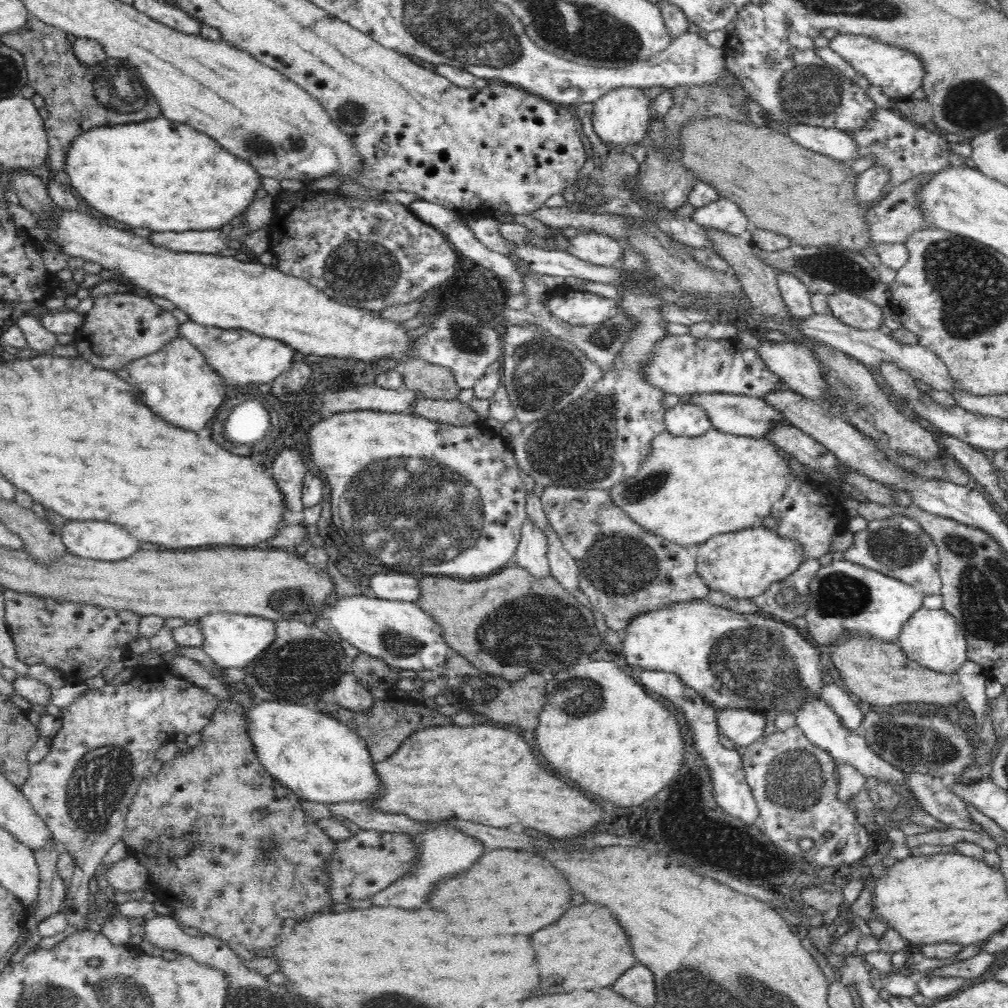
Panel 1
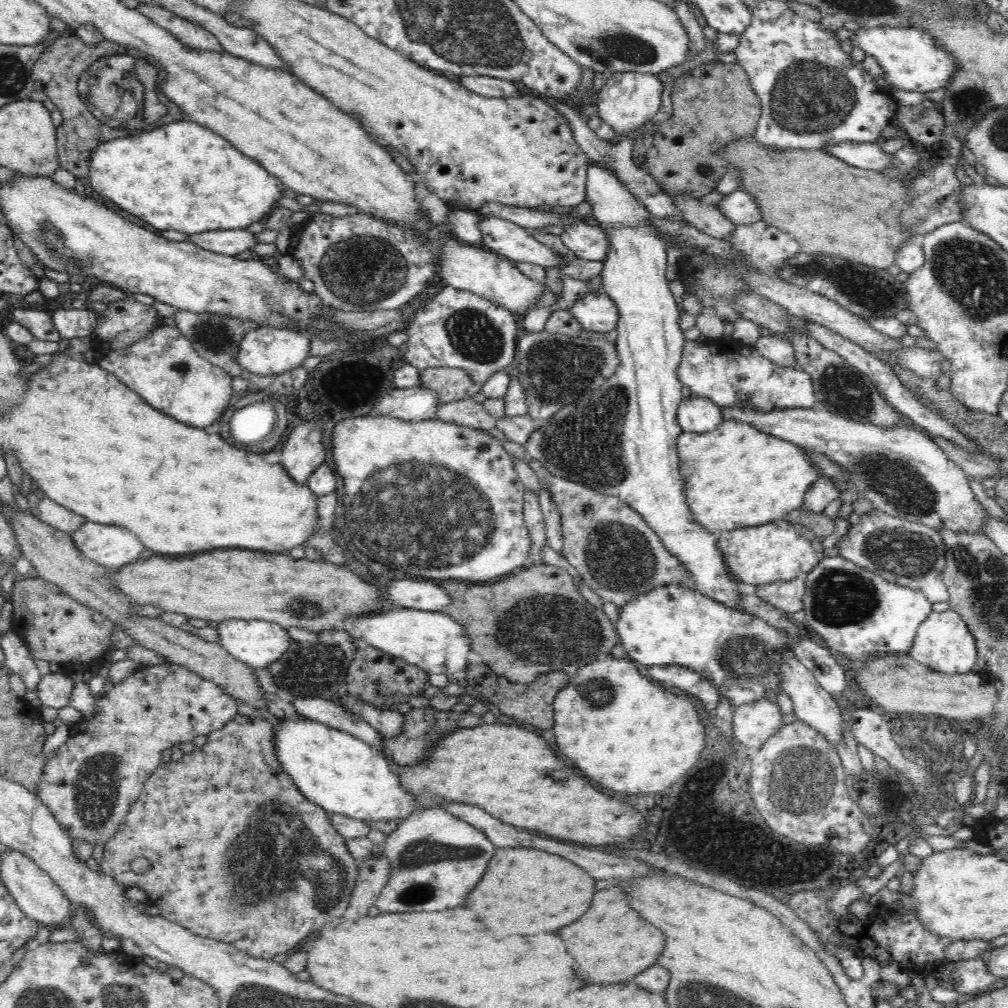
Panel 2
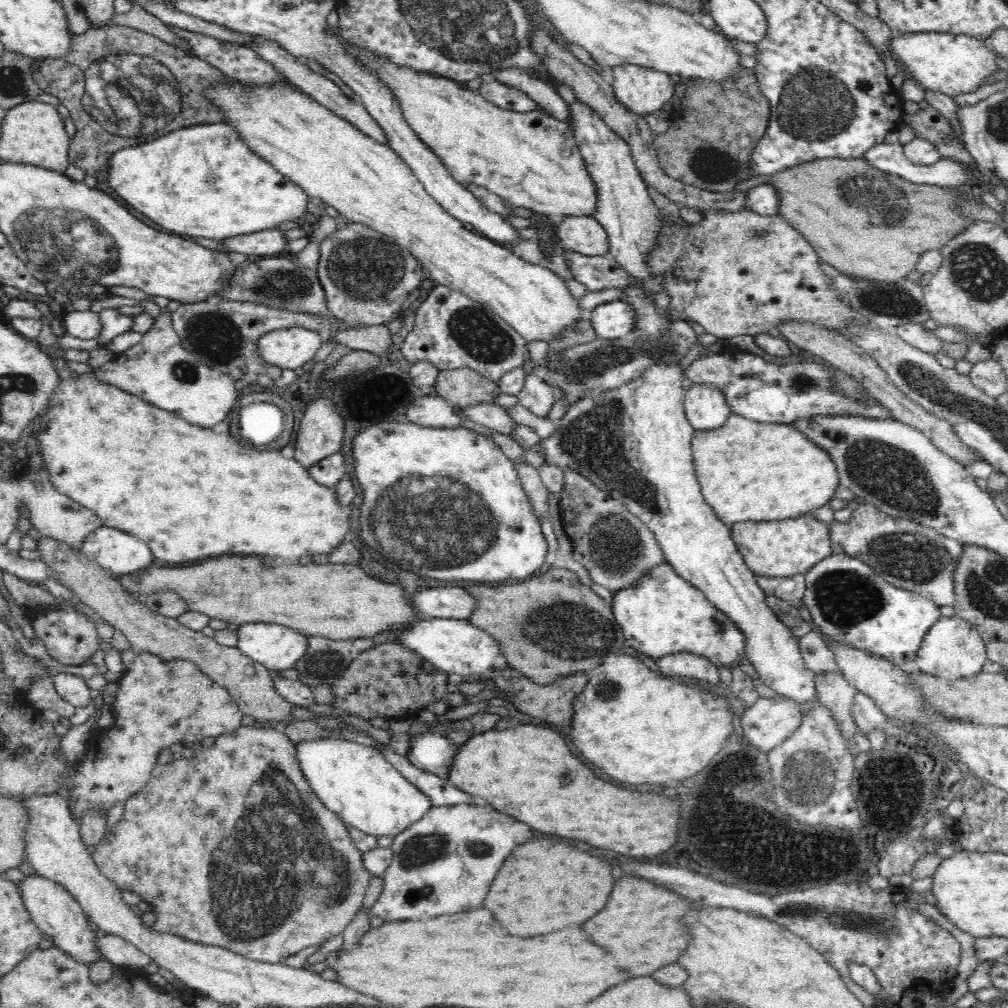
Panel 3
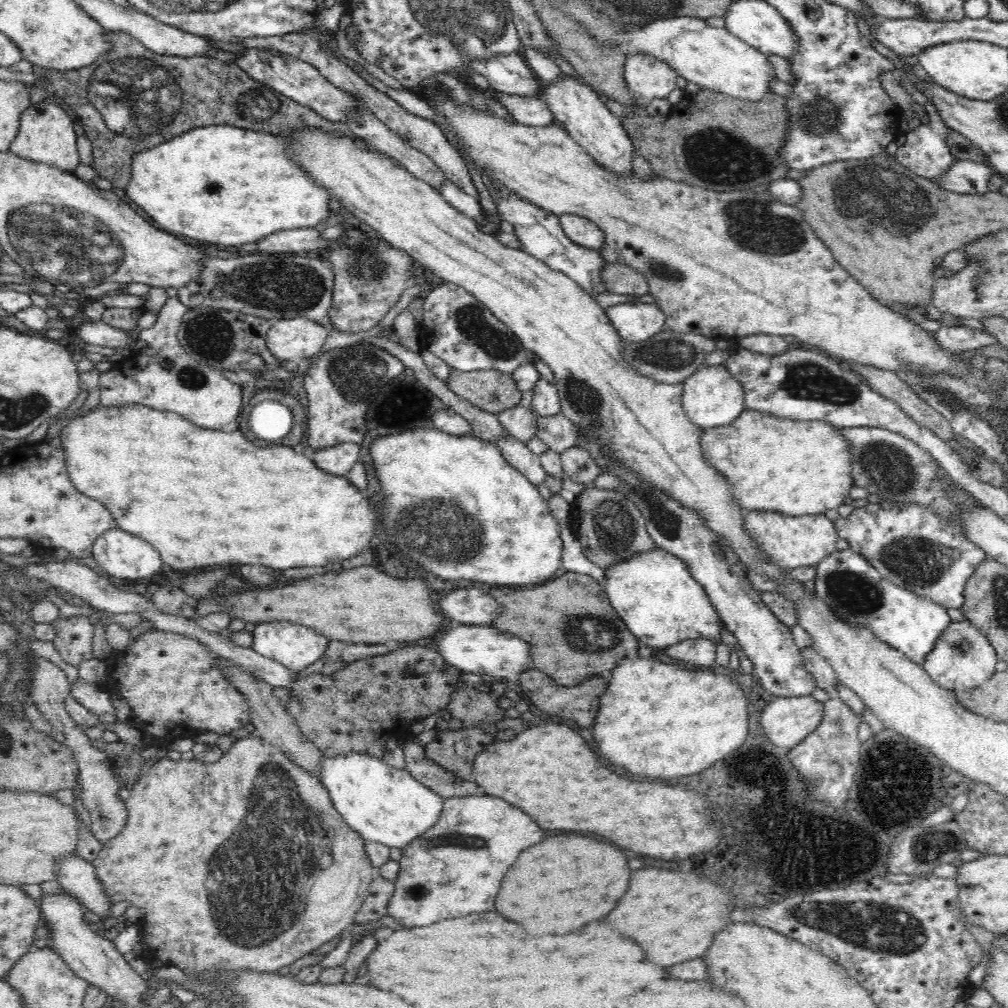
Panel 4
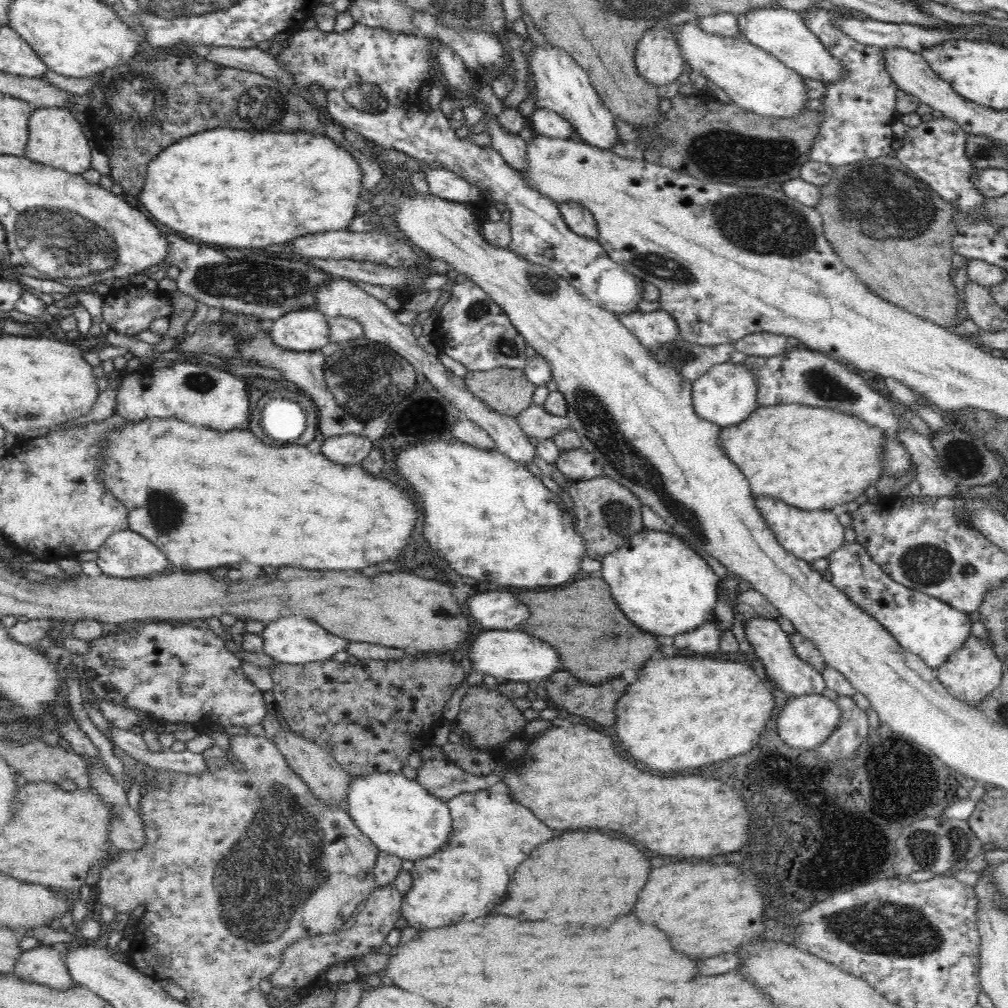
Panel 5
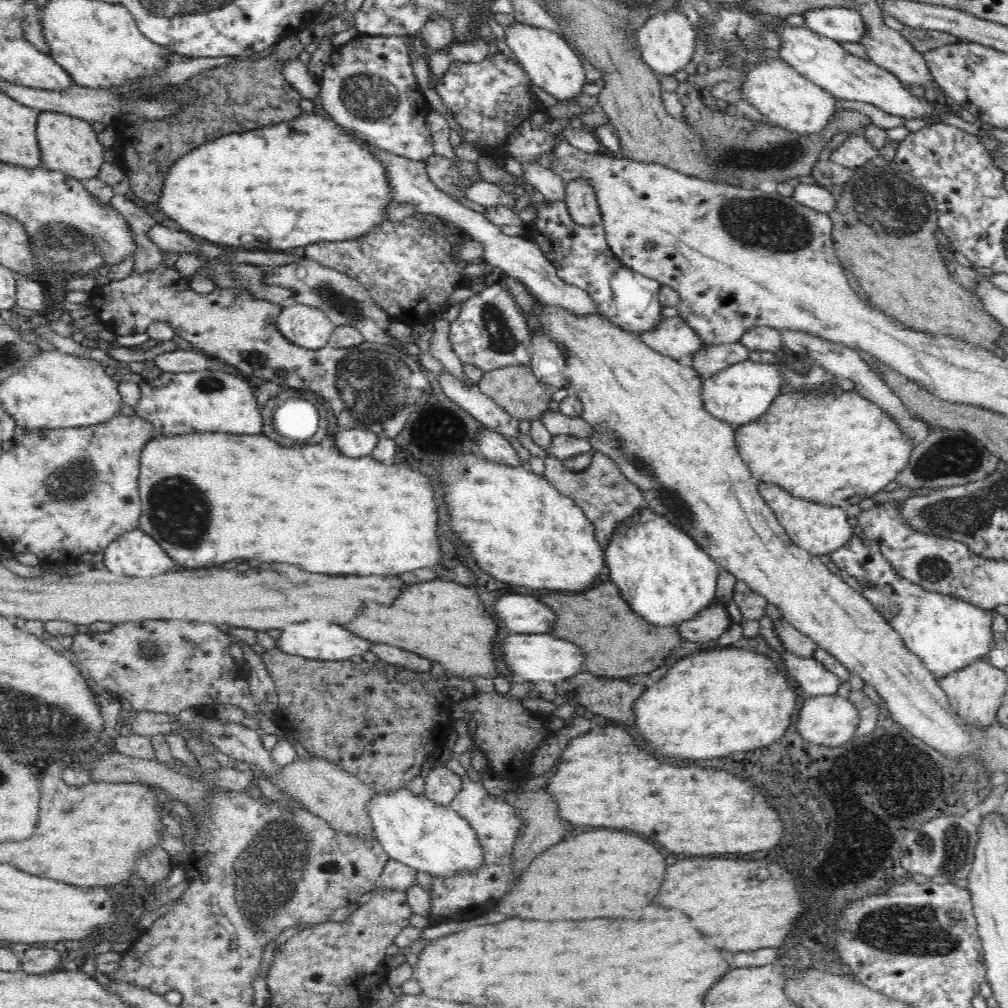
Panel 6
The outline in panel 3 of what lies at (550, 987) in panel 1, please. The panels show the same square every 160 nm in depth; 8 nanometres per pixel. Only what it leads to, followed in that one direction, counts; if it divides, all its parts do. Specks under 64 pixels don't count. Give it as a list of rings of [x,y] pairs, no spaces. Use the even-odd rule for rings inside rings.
[[[624,876],[616,880],[608,904],[582,924],[582,932],[590,942],[610,952],[618,966],[630,976],[648,976],[654,970],[676,962],[686,948],[690,936],[680,922],[680,916],[686,912],[688,904],[670,890],[642,878]]]

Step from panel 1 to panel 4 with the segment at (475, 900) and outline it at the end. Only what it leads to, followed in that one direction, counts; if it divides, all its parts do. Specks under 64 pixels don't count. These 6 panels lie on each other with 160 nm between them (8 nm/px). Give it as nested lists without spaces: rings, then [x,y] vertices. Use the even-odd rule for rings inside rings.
[[[576,834],[554,836],[522,850],[504,876],[496,910],[504,918],[522,924],[530,934],[568,934],[586,922],[606,916],[626,892],[628,876],[626,856],[610,844]]]

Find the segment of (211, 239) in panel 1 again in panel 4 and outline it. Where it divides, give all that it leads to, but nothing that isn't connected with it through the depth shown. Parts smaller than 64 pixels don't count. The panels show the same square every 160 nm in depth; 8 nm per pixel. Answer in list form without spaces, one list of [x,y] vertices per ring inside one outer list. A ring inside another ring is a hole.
[[[297,228],[294,230],[282,230],[276,234],[270,234],[268,238],[260,238],[260,242],[256,242],[258,252],[260,253],[275,253],[289,252],[298,253],[303,251],[316,251],[324,256],[328,252],[327,248],[329,240],[322,240],[319,237],[319,232],[310,228]]]

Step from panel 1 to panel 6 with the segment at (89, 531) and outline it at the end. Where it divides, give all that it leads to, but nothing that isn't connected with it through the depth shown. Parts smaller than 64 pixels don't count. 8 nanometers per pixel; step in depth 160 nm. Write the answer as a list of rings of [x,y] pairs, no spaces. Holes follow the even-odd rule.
[[[143,530],[121,534],[104,549],[105,568],[114,574],[131,577],[153,577],[176,569],[175,560]]]

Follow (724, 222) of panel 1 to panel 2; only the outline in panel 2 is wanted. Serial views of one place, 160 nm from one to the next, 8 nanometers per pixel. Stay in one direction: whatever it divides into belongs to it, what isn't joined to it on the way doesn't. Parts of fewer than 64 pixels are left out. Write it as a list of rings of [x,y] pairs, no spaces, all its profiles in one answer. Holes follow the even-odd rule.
[[[740,189],[724,195],[717,207],[735,226],[752,224],[761,220],[761,212],[755,198]]]

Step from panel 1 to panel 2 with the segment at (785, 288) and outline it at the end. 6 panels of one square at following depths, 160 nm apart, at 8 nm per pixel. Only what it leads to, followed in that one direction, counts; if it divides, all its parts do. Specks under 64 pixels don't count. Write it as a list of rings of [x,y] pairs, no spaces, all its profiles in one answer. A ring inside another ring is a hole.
[[[805,319],[805,324],[807,324],[807,332],[809,332],[810,337],[814,337],[824,347],[840,354],[850,365],[855,366],[859,372],[866,374],[874,382],[874,385],[877,386],[877,390],[887,400],[888,404],[897,412],[902,413],[904,418],[910,420],[913,426],[923,430],[930,437],[941,436],[944,440],[953,442],[965,448],[968,452],[977,452],[974,442],[968,441],[952,424],[945,422],[941,416],[932,413],[928,408],[924,407],[922,402],[907,390],[890,365],[884,364],[879,358],[876,358],[873,354],[864,350],[864,348],[857,346],[854,342],[842,337],[842,335],[829,331],[824,325],[810,321],[810,319]]]

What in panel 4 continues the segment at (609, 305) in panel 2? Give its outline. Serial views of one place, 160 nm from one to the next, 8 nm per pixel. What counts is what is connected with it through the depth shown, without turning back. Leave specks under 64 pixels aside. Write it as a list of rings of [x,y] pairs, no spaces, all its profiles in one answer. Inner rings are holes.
[[[620,303],[605,308],[611,325],[623,342],[646,342],[665,330],[666,315],[654,303]]]

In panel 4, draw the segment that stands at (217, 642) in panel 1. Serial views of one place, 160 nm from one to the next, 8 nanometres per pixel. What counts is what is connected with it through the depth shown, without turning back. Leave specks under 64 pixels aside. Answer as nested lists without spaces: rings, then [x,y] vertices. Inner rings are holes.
[[[281,620],[257,623],[252,632],[252,637],[254,637],[252,649],[264,658],[280,662],[280,664],[293,671],[294,674],[320,659],[330,642],[326,637],[314,633],[312,628],[301,624],[282,622]]]

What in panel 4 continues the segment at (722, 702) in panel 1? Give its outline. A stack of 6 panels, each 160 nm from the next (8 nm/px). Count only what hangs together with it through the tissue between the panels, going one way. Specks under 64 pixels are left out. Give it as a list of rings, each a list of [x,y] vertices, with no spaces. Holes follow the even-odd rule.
[[[657,546],[605,572],[605,593],[614,610],[630,633],[638,637],[643,648],[650,646],[650,649],[665,649],[678,642],[698,638],[719,643],[725,626],[718,611],[703,586],[692,578],[687,564],[673,554]]]

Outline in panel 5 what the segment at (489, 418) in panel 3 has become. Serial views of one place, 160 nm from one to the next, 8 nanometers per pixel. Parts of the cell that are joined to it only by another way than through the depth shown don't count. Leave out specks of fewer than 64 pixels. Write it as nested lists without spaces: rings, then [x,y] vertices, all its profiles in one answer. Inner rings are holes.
[[[534,403],[528,406],[522,414],[518,414],[516,421],[524,434],[535,440],[552,438],[558,431],[571,427],[566,416],[554,416],[543,406],[537,406]]]

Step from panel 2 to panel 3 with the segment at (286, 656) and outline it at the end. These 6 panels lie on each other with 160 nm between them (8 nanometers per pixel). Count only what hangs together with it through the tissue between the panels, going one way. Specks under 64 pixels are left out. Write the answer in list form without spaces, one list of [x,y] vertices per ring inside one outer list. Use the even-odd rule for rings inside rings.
[[[308,636],[306,654],[294,663],[293,668],[299,672],[297,679],[313,690],[321,684],[332,687],[358,654],[374,645],[373,638],[339,641]]]

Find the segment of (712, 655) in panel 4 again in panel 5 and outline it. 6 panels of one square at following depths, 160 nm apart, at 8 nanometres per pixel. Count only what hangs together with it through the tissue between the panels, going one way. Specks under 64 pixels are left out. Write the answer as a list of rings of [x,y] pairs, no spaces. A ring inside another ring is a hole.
[[[713,622],[701,624],[692,632],[684,632],[674,637],[674,646],[680,650],[690,650],[696,654],[714,654],[720,644],[720,631]]]

